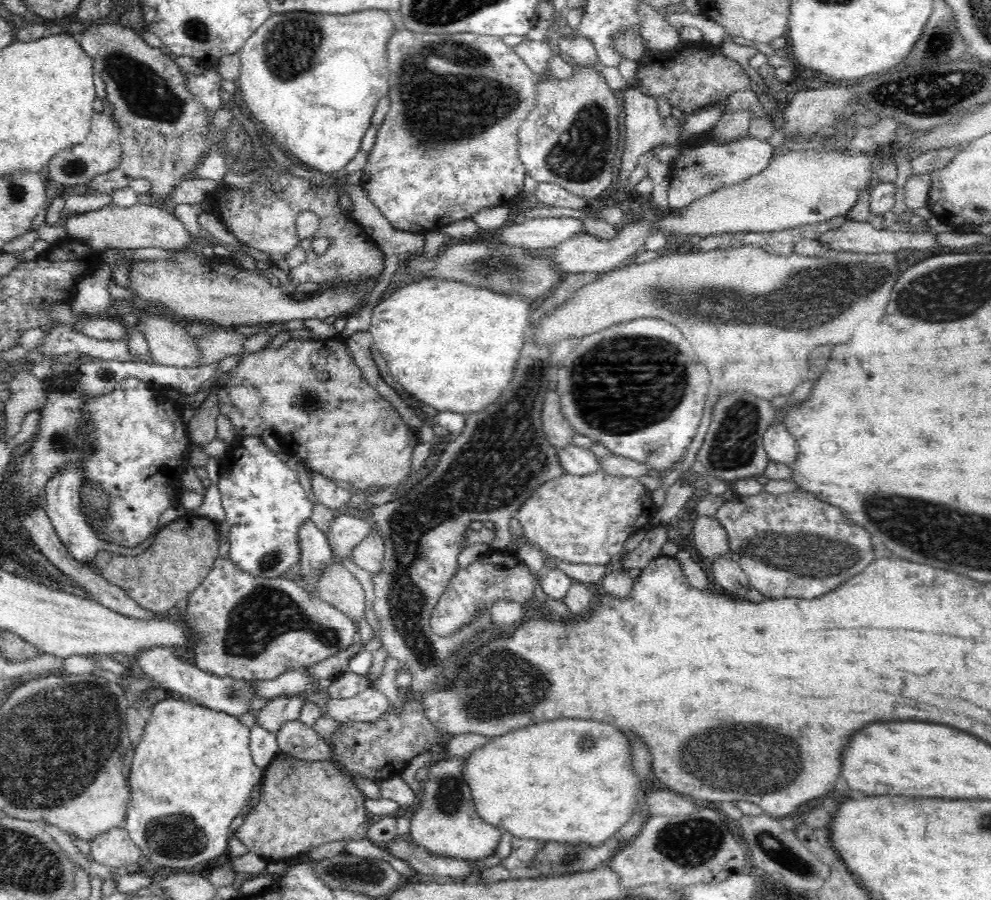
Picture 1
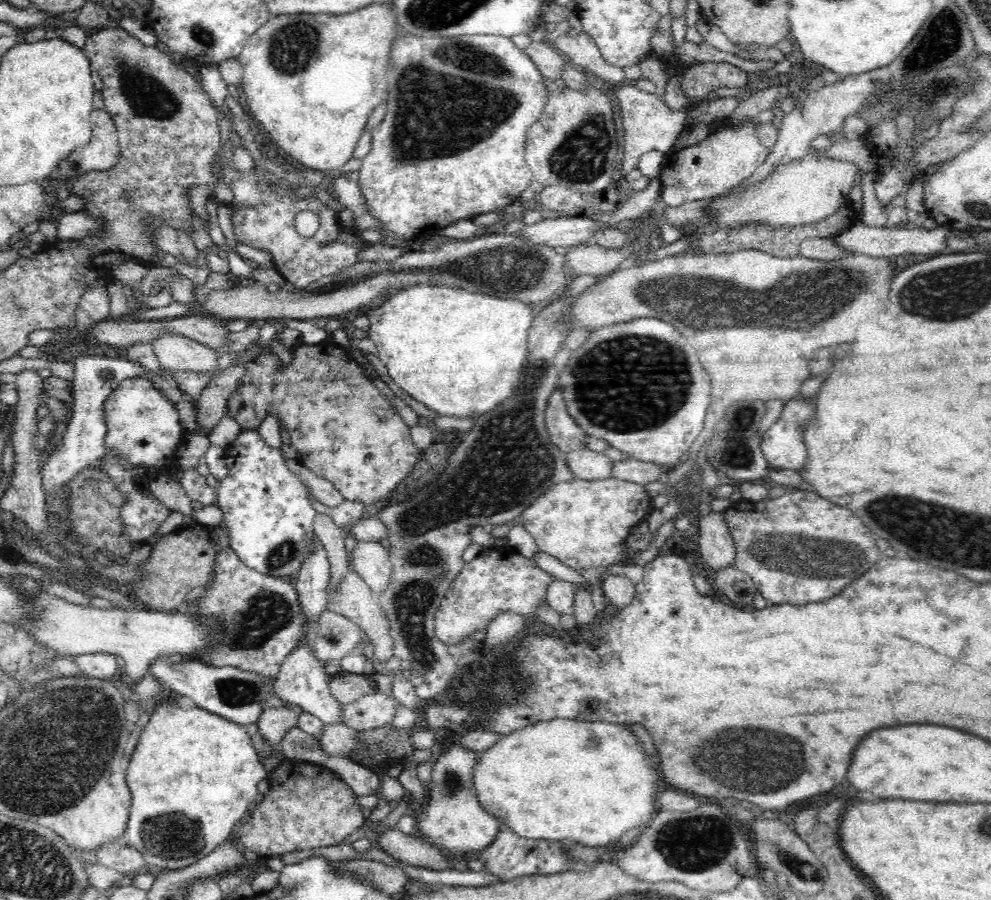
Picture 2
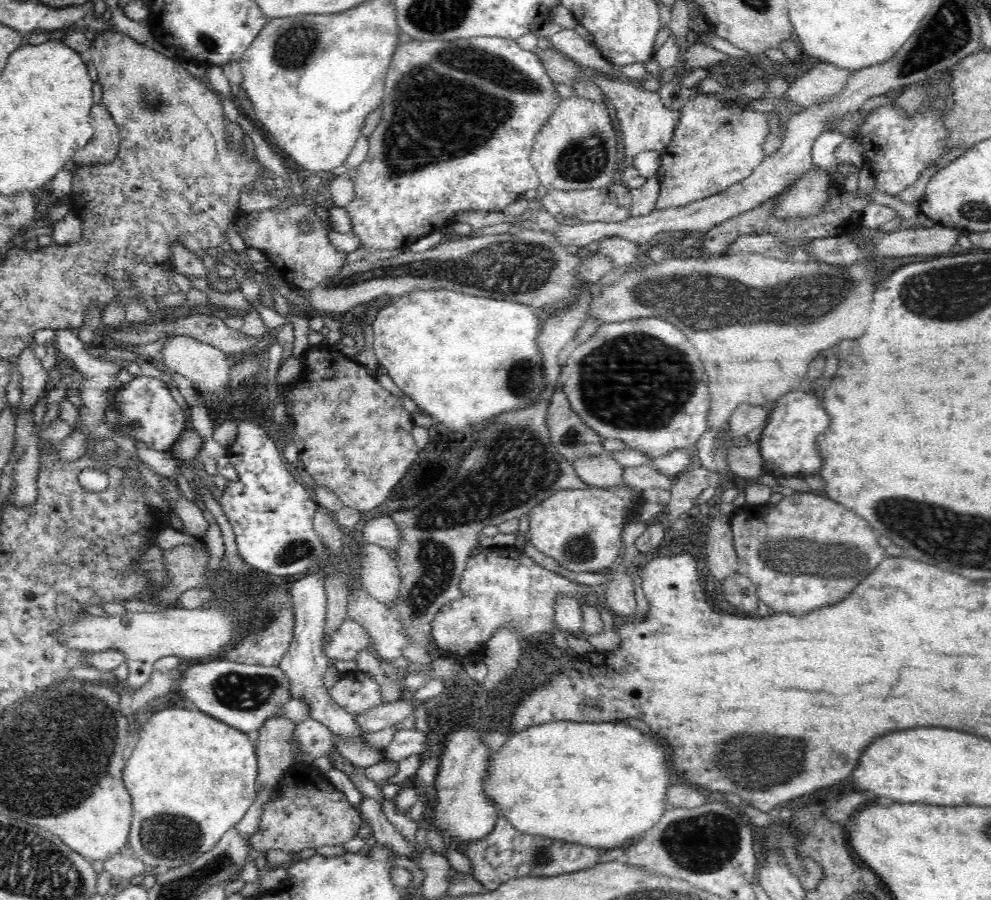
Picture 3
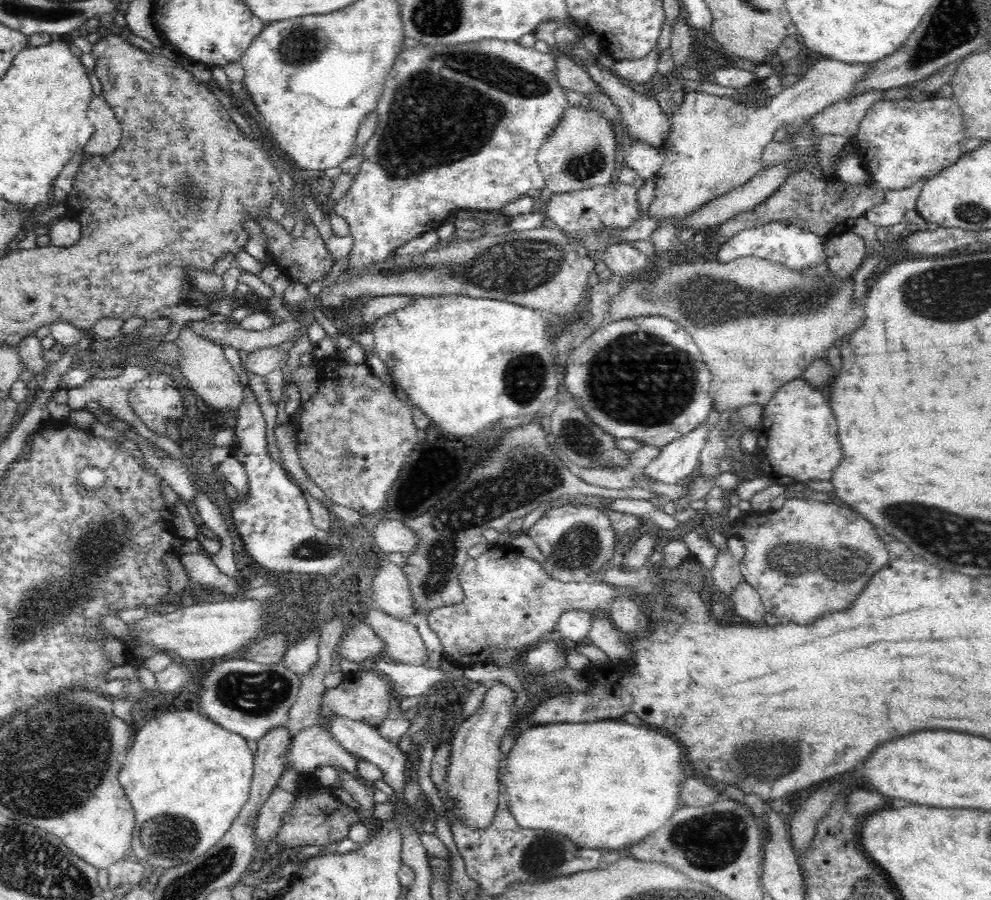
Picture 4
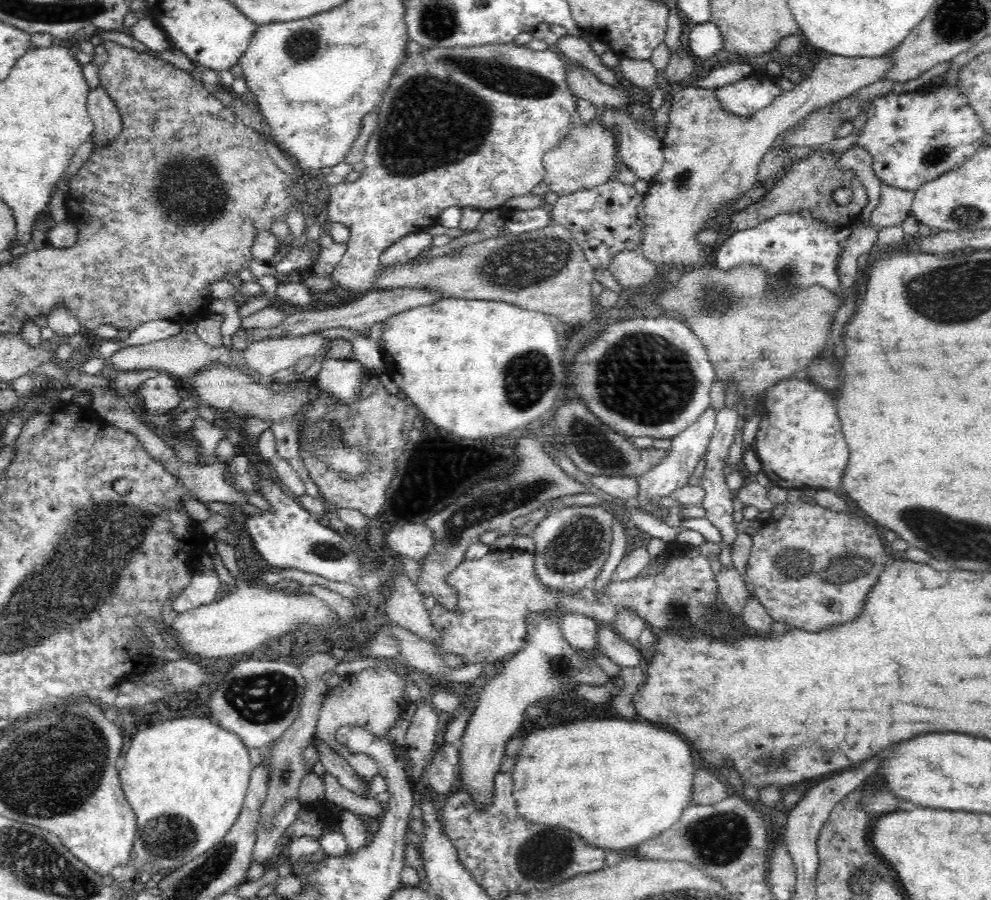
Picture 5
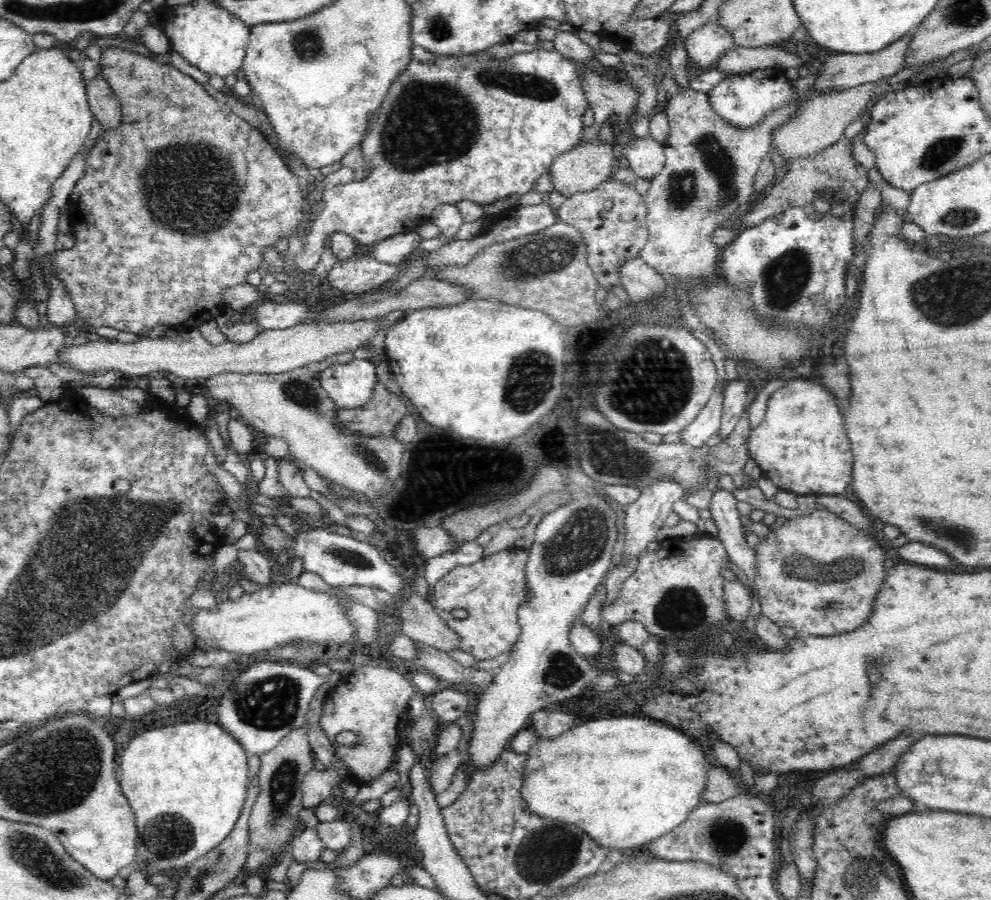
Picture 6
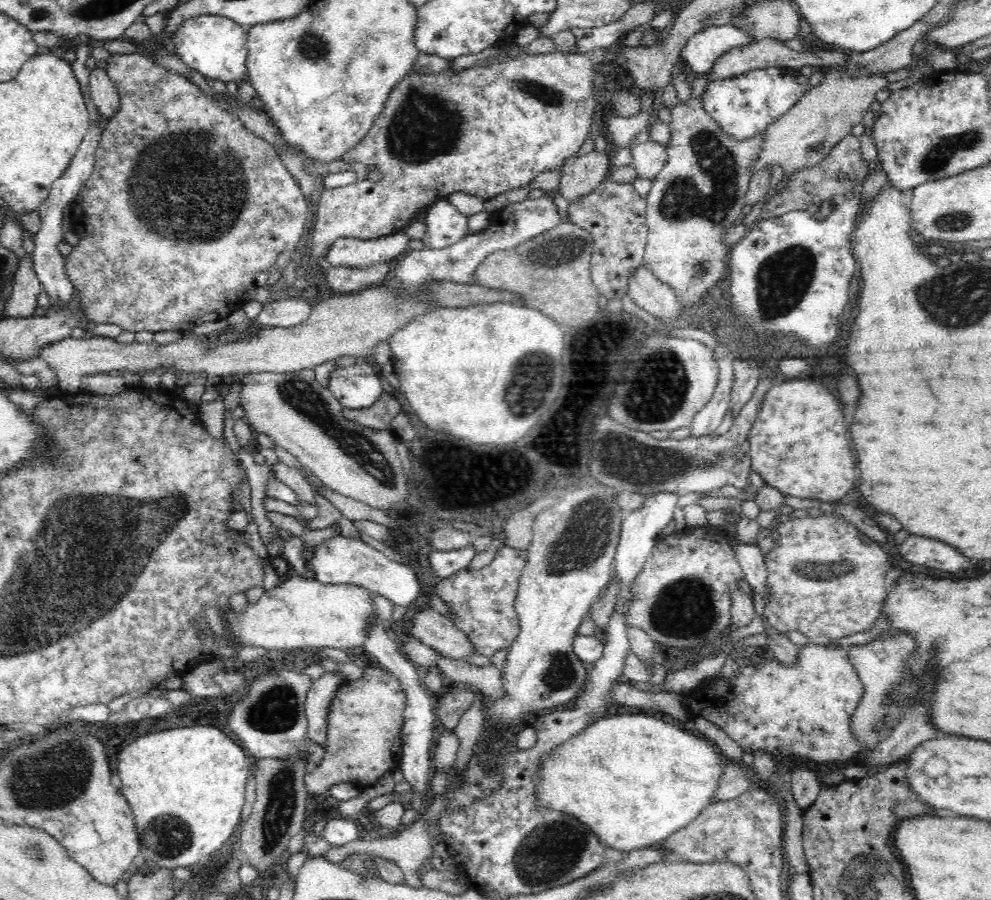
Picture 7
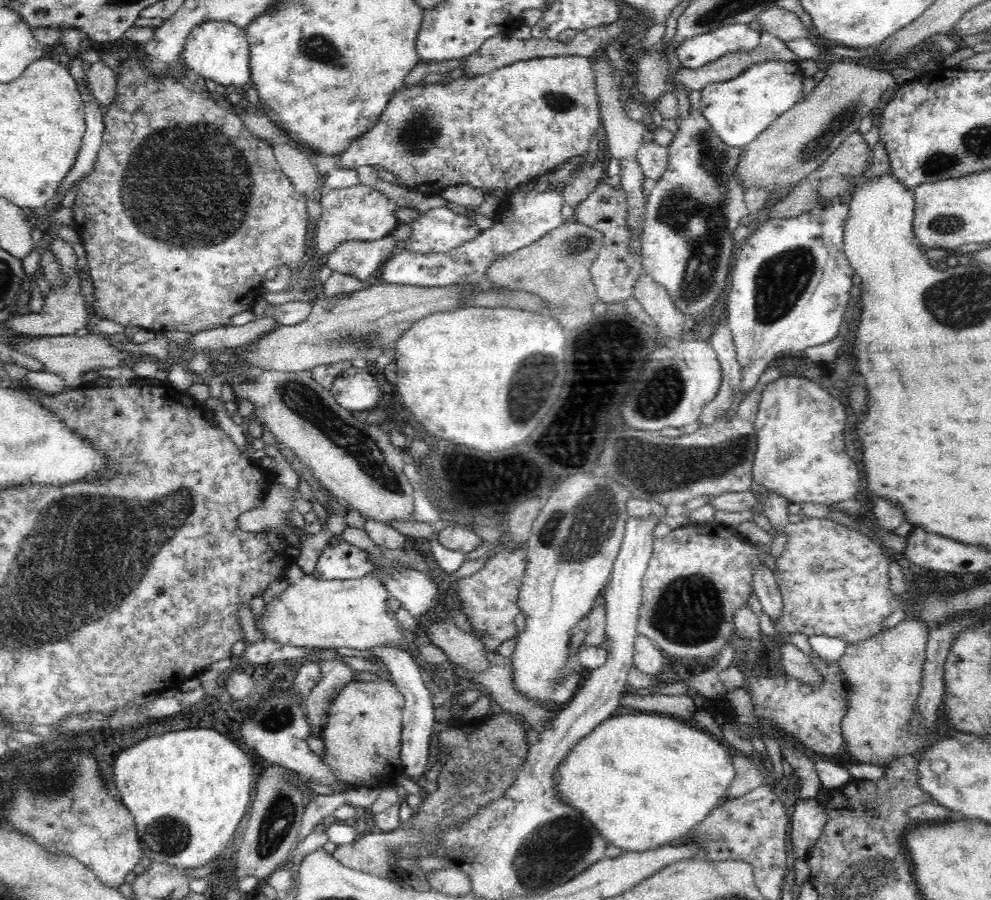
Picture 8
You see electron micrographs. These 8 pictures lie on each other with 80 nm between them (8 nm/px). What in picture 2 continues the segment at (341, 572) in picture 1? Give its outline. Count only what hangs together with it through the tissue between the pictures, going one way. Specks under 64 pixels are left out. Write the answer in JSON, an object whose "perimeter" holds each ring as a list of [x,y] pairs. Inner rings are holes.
{"perimeter":[[[348,571],[344,574],[342,582],[338,584],[338,590],[326,590],[327,609],[355,622],[363,628],[365,638],[374,644],[373,657],[385,665],[394,656],[394,641],[390,637],[390,621],[386,617],[386,611],[378,603],[378,595],[362,580],[356,571]]]}

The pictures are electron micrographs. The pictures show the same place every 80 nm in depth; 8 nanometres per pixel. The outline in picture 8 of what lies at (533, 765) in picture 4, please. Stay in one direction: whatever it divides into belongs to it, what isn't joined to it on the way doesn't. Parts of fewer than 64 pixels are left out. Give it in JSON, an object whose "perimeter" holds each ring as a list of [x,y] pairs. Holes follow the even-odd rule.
{"perimeter":[[[641,712],[637,715],[613,716],[609,720],[602,722],[601,726],[590,732],[588,736],[584,736],[574,746],[571,754],[562,764],[562,767],[558,768],[556,782],[554,782],[556,786],[554,787],[558,789],[560,799],[564,799],[568,805],[582,812],[584,817],[598,828],[598,832],[606,839],[606,842],[614,844],[614,846],[621,848],[622,851],[644,852],[644,850],[654,850],[654,848],[660,848],[660,846],[681,843],[686,835],[704,821],[704,818],[710,814],[710,810],[714,810],[716,806],[726,801],[724,794],[728,792],[728,788],[732,786],[732,780],[736,778],[733,761],[731,760],[730,754],[726,752],[726,746],[728,744],[720,744],[708,732],[704,732],[703,729],[692,723],[687,723],[686,721],[678,720],[668,715],[658,714],[657,712]]]}

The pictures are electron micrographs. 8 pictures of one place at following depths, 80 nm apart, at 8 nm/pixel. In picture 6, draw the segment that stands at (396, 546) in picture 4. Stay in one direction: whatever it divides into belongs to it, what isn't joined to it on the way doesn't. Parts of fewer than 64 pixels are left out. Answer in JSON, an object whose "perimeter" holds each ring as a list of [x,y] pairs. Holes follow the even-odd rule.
{"perimeter":[[[444,527],[414,528],[415,550],[428,560],[454,548],[454,539]]]}

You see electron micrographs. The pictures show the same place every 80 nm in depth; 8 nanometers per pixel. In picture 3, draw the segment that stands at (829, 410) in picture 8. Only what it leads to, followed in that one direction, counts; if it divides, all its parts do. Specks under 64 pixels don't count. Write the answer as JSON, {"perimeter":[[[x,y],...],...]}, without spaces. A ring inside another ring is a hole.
{"perimeter":[[[807,385],[790,390],[777,398],[773,411],[769,414],[766,427],[760,434],[758,441],[761,456],[764,461],[765,472],[784,478],[784,476],[810,476],[822,470],[824,462],[818,454],[818,436],[830,428],[830,416],[826,414],[822,402],[816,394],[808,392]]]}

